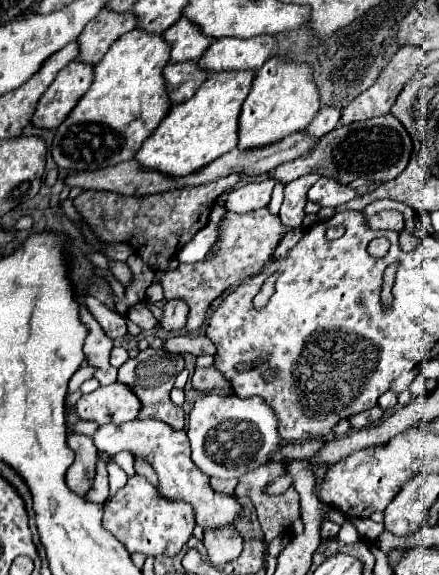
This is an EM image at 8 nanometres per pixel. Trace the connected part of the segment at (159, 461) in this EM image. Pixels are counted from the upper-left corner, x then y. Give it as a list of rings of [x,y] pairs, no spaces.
[[[129,420],[125,424],[105,424],[99,426],[99,430],[93,436],[95,446],[113,456],[121,450],[129,450],[133,456],[143,458],[147,464],[151,464],[151,468],[157,472],[159,478],[159,486],[157,492],[165,498],[165,500],[183,500],[187,504],[193,506],[197,524],[205,530],[205,528],[221,528],[221,526],[229,526],[233,524],[239,516],[243,516],[243,506],[239,504],[239,500],[233,494],[223,494],[211,488],[209,478],[199,472],[199,468],[191,462],[189,458],[189,440],[185,436],[185,430],[173,430],[169,428],[165,422],[161,420]]]

